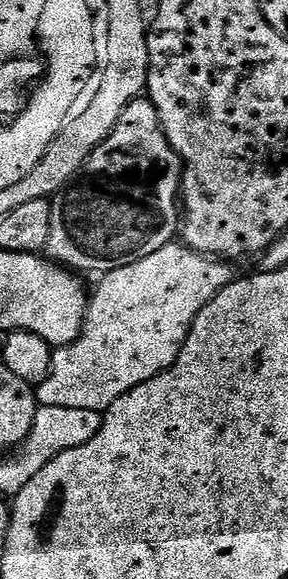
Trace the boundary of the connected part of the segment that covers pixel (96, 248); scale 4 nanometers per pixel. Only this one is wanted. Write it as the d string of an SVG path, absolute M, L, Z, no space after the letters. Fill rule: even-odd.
M149 98L134 99L120 113L120 121L116 121L109 137L86 158L77 176L53 196L52 229L48 232L45 254L75 273L115 271L144 257L152 257L156 249L175 242L179 234L181 189L182 159L162 132L156 109Z

